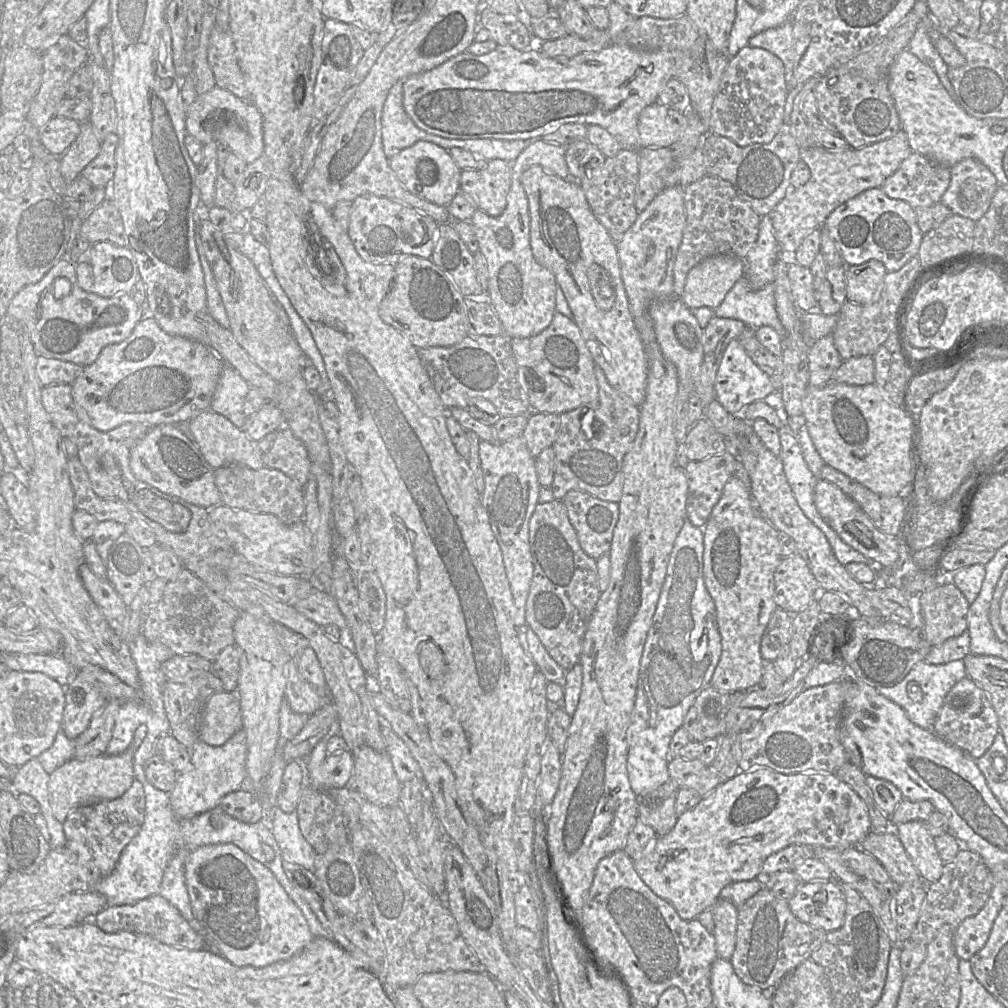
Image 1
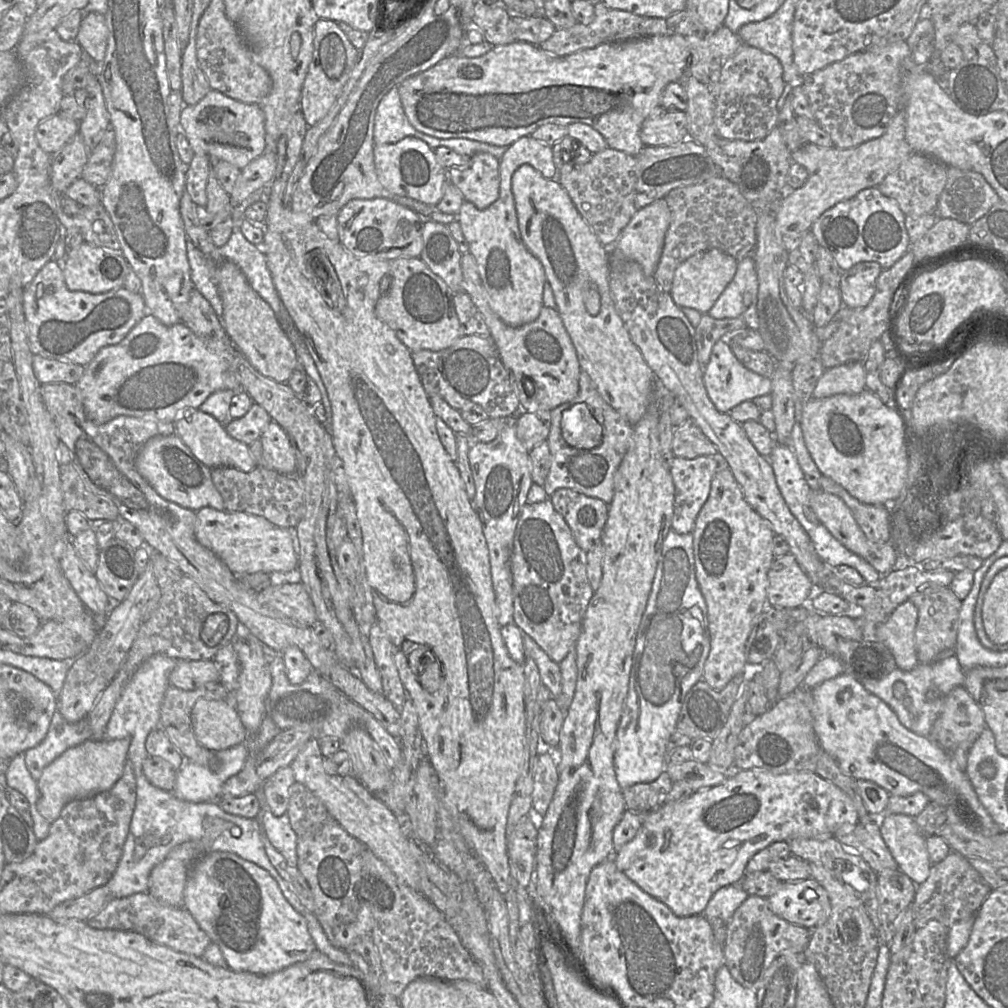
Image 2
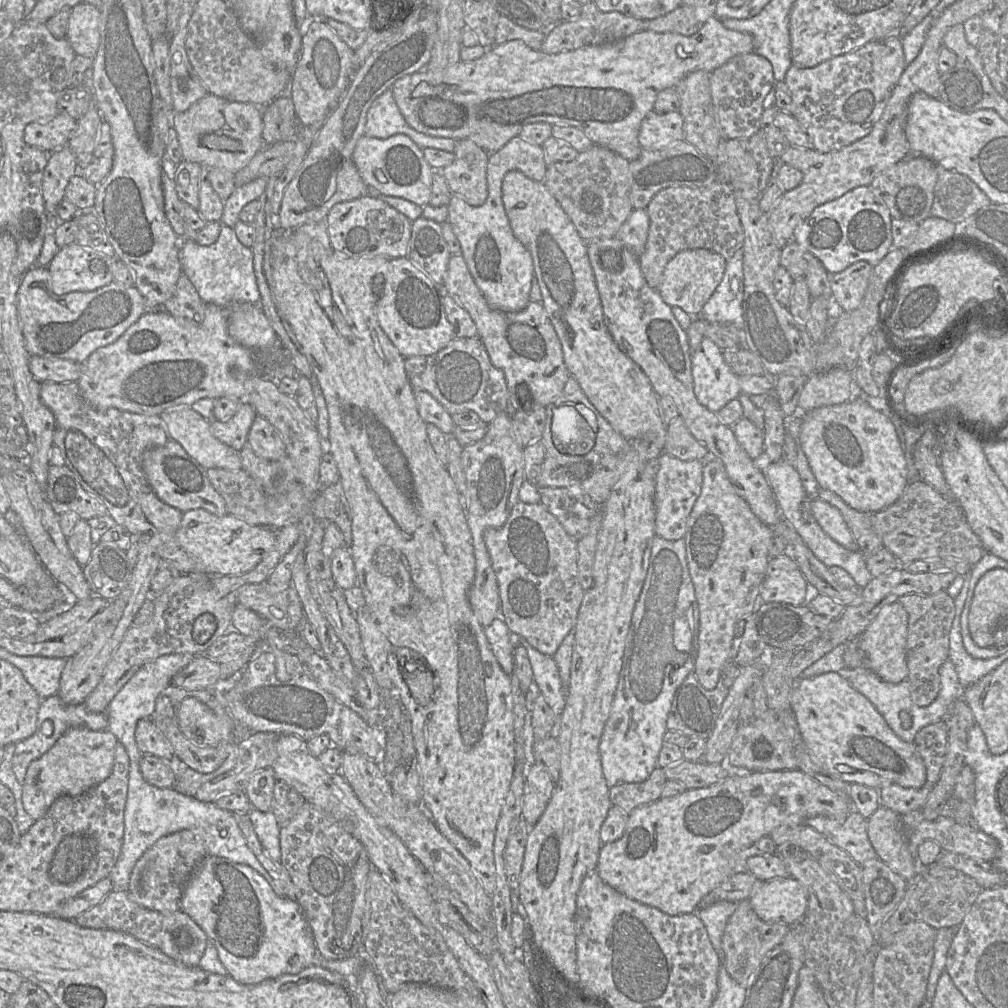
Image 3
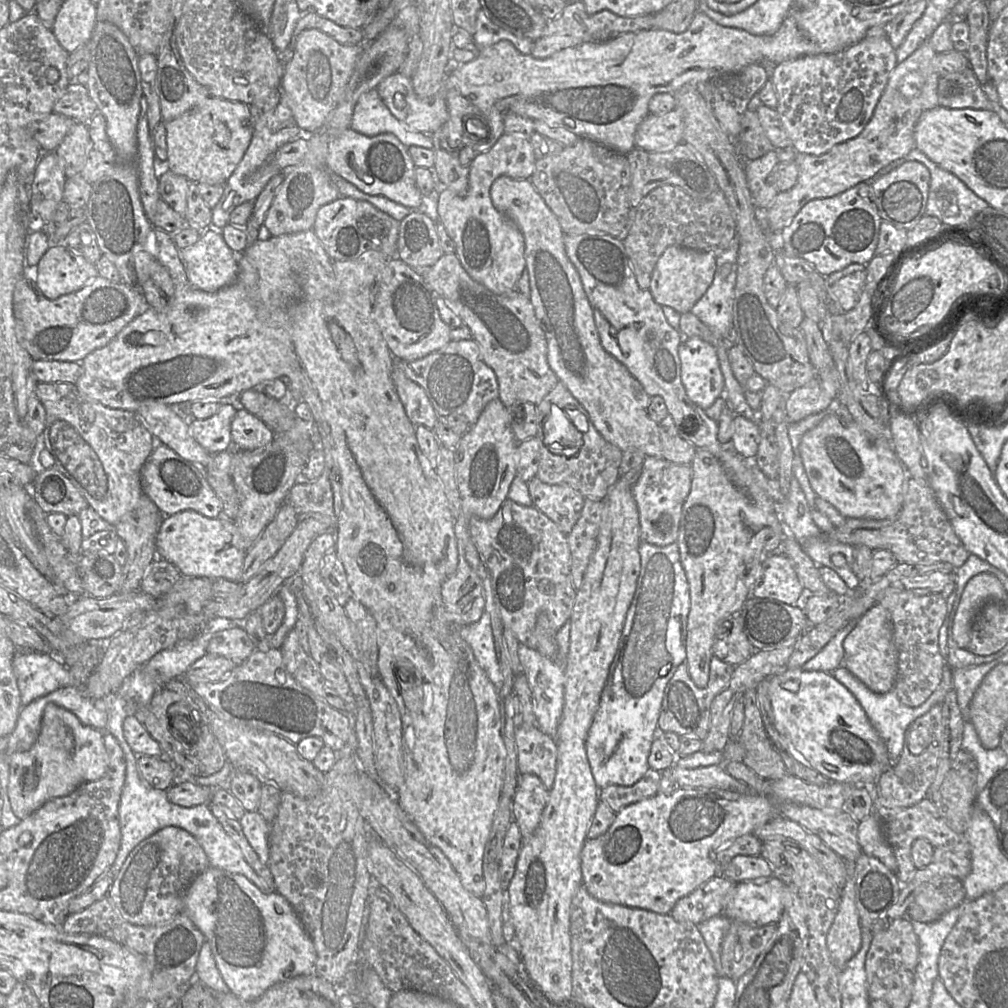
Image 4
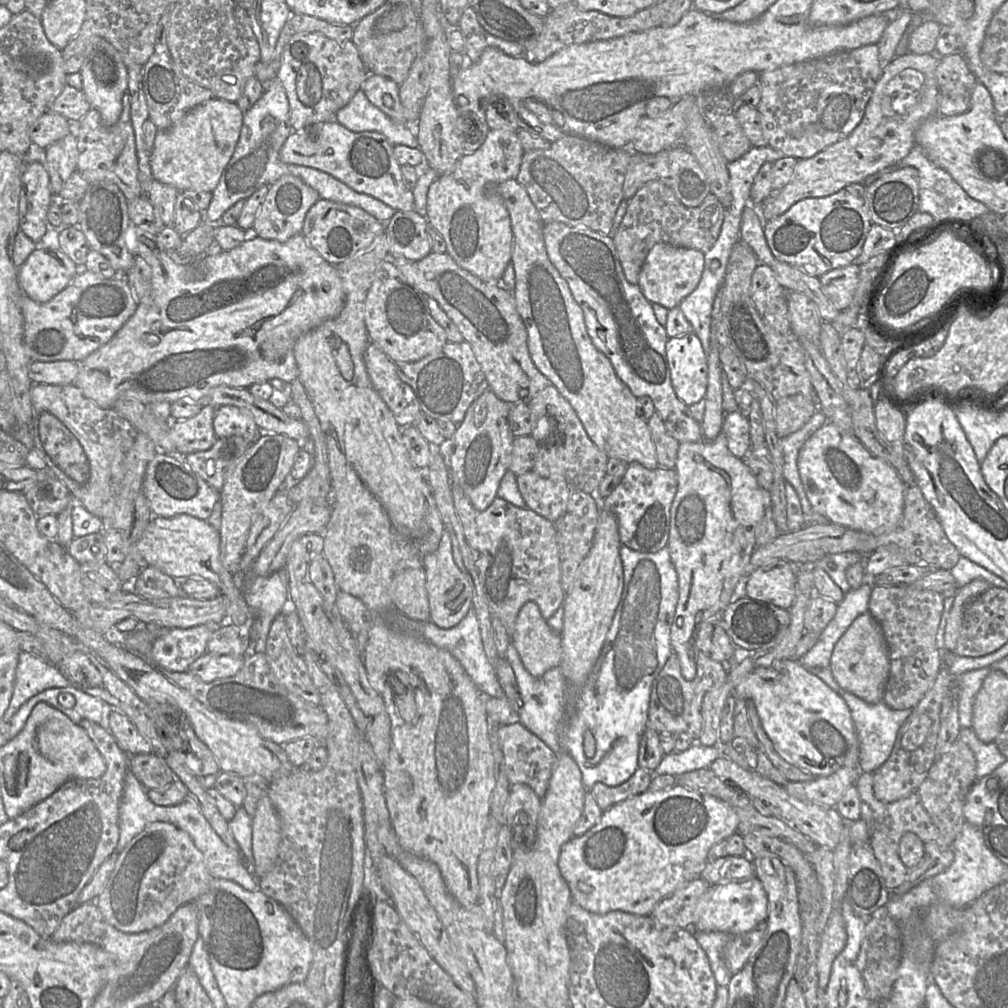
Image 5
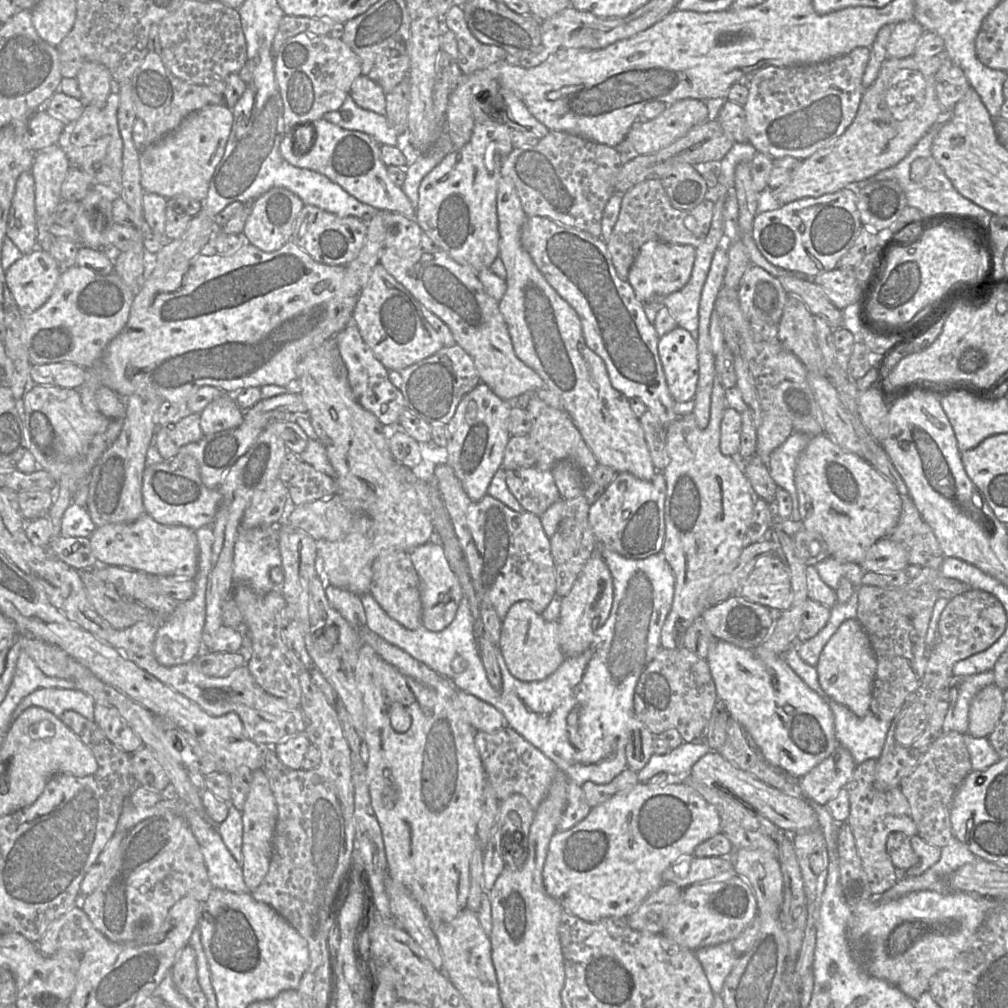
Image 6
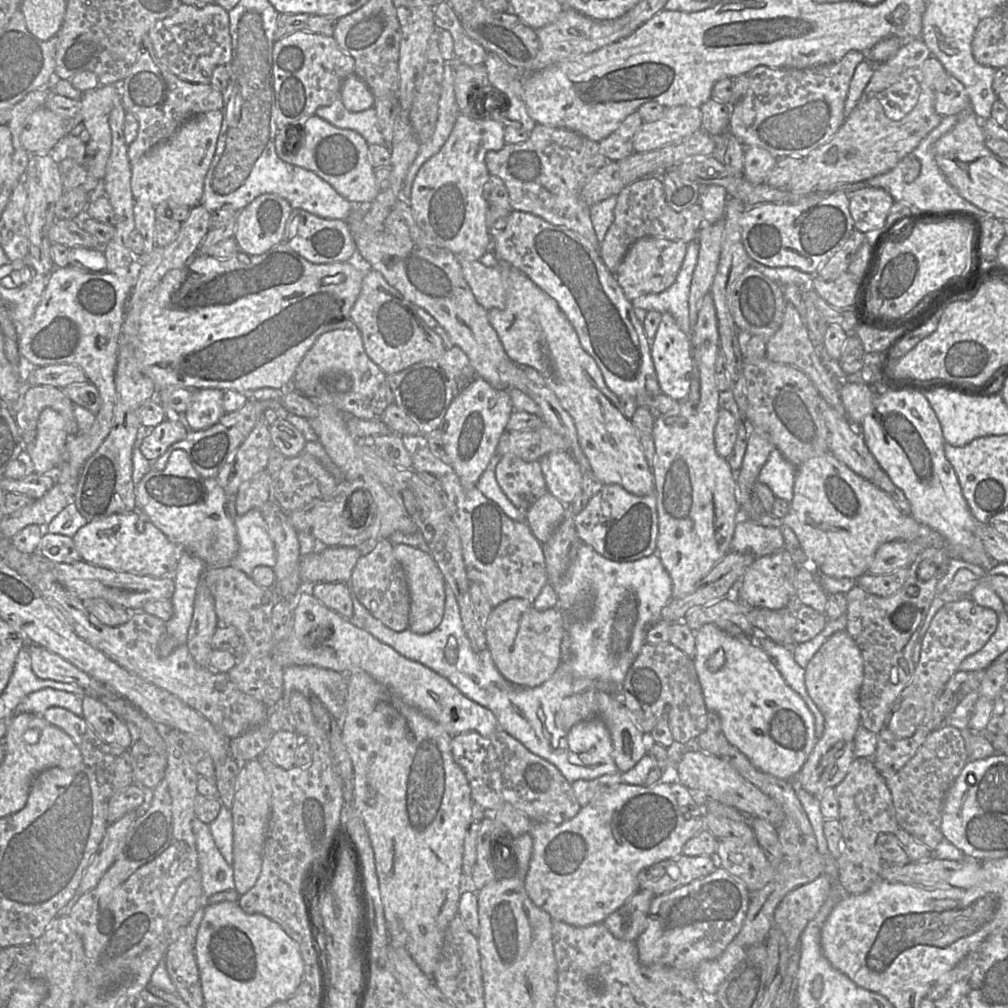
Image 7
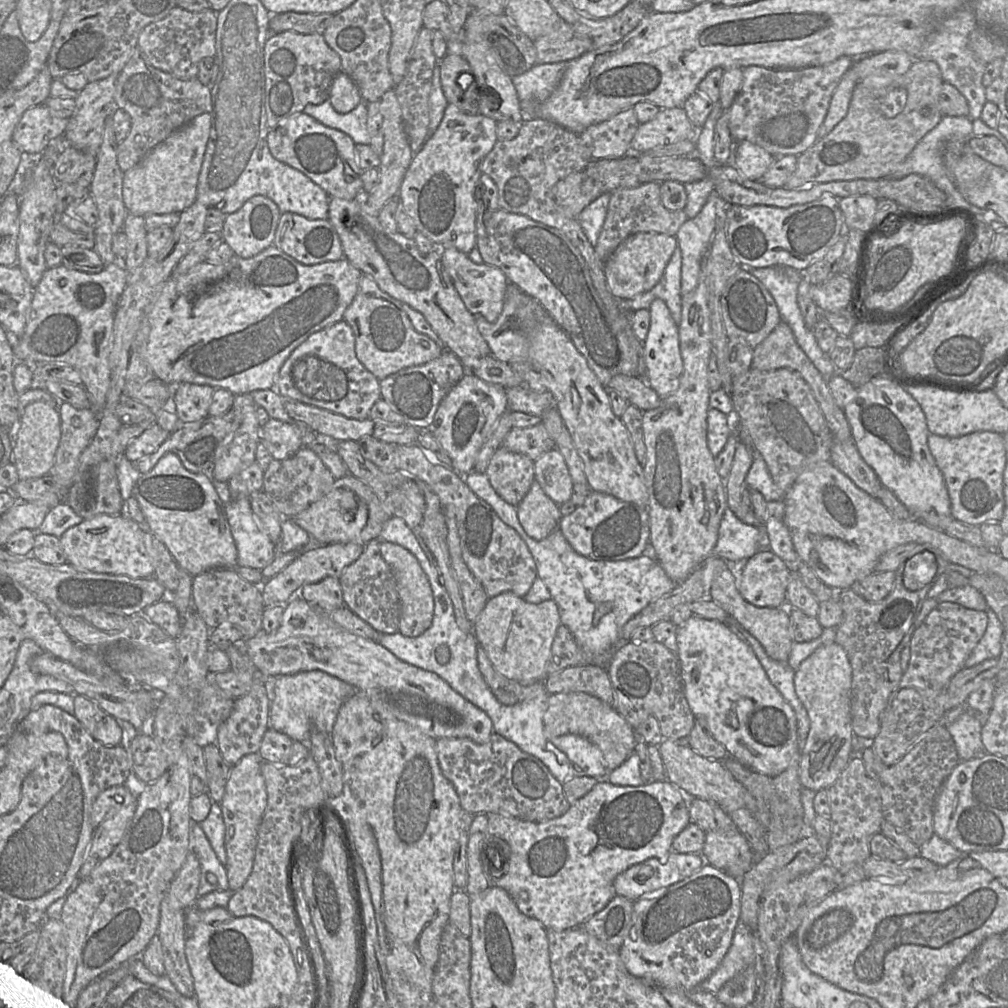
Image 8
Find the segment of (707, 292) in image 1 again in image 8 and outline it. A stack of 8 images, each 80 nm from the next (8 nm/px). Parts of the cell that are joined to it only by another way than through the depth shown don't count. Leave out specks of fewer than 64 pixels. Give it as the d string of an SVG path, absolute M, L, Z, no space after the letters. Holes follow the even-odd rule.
M639 232L627 237L603 265L606 283L612 295L617 299L631 299L650 291L661 280L676 247L675 236Z

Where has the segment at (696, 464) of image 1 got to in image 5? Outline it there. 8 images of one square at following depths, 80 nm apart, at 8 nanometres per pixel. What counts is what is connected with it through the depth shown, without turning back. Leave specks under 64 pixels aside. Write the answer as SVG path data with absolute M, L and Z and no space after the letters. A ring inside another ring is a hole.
M639 463L629 464L617 487L600 502L600 510L616 516L620 542L634 551L654 553L668 544L670 508L677 492L675 469L648 469Z

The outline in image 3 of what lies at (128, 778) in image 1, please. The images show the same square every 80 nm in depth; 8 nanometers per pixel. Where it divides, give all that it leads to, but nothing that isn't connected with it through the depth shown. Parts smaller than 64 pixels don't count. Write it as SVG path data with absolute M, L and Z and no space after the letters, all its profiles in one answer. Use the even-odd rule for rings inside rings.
M69 728L40 758L30 763L23 781L22 803L34 819L42 818L60 796L77 796L109 777L114 764L116 737L104 731Z

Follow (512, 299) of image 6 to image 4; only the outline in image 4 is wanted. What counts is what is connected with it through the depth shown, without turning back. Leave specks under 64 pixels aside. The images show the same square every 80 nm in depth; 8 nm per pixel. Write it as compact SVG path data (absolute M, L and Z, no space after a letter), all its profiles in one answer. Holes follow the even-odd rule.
M500 176L491 185L490 196L493 203L514 222L523 236L526 272L530 285L529 300L546 341L550 368L578 400L588 420L605 440L623 452L639 450L646 457L661 457L659 423L653 421L647 412L651 396L645 392L641 383L628 369L602 346L592 306L584 291L579 273L565 252L564 232L557 217L530 180Z

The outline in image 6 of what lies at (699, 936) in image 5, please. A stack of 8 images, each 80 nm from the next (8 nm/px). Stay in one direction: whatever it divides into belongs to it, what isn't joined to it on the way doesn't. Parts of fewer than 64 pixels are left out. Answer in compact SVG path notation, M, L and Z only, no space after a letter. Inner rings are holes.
M732 941L706 946L696 951L710 987L715 995L720 995L723 984L738 963L741 955L733 947Z

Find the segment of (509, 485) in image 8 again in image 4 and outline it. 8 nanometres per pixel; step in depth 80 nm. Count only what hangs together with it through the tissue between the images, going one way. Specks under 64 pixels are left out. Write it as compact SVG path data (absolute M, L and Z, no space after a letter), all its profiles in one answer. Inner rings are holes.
M537 477L527 482L533 506L569 534L580 517L585 497L567 485L547 484Z

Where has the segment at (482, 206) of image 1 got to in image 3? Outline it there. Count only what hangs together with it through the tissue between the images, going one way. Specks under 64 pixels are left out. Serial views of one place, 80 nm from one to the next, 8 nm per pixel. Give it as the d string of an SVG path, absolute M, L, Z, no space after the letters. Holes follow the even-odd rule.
M468 139L457 140L454 160L443 168L453 194L471 206L481 206L488 197L487 165L490 154Z

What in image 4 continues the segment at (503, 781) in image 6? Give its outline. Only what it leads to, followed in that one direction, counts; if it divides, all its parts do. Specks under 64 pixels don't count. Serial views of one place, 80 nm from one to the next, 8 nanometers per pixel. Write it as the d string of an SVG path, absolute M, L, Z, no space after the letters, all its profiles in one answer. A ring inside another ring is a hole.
M519 725L514 733L517 751L517 770L519 775L534 774L550 790L556 776L557 746L555 738L541 732L535 725Z

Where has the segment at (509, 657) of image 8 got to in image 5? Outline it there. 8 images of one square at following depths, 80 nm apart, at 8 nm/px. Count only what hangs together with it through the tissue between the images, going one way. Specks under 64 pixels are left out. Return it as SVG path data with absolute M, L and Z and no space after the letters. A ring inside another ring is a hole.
M527 602L521 607L510 638L511 645L532 676L543 676L548 670L560 666L560 634L551 629L534 602Z

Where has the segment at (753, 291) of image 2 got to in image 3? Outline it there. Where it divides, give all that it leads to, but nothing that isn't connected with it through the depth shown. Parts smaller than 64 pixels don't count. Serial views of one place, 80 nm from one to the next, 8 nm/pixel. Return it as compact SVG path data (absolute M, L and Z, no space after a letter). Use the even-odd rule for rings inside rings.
M743 250L727 260L722 281L703 306L698 317L710 324L733 323L742 328Z

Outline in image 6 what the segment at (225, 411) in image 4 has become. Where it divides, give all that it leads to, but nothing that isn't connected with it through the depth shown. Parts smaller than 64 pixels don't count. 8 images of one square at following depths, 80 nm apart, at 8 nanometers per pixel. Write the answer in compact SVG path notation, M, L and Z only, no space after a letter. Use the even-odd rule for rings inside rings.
M191 413L177 422L159 427L153 446L164 460L169 460L174 458L183 446L197 442L203 436L200 413Z

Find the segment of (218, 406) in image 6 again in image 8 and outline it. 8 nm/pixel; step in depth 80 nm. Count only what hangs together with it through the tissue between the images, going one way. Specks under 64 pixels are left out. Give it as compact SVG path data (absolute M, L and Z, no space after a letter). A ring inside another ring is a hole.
M173 385L172 398L162 409L176 413L181 425L200 422L208 417L214 391L206 385Z

